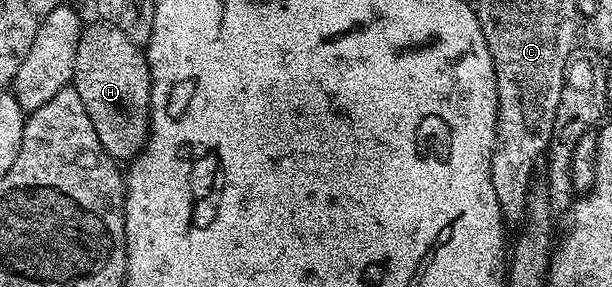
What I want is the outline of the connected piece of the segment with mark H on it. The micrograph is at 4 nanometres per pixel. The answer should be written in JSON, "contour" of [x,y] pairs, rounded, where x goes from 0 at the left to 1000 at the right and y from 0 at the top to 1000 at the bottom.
{"contour":[[[158,84],[131,136],[118,307],[131,331],[173,537],[206,568],[232,530],[245,474],[245,237],[234,160],[216,150],[188,87]]]}

